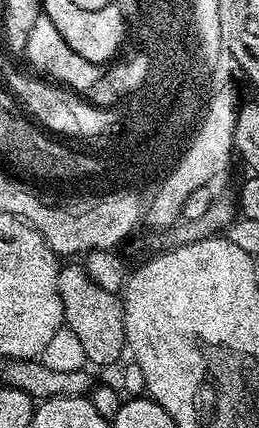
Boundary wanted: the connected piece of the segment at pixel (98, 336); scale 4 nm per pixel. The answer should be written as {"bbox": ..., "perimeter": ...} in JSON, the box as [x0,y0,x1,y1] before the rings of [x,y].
{"bbox":[59,264,126,365],"perimeter":[[[62,264],[61,274],[59,275],[59,295],[63,299],[63,311],[65,312],[65,325],[75,331],[75,336],[79,338],[79,343],[83,346],[86,362],[93,365],[113,365],[121,357],[121,352],[126,352],[125,343],[125,316],[121,306],[121,297],[111,291],[103,291],[95,279],[89,277],[89,273],[80,264]]]}

